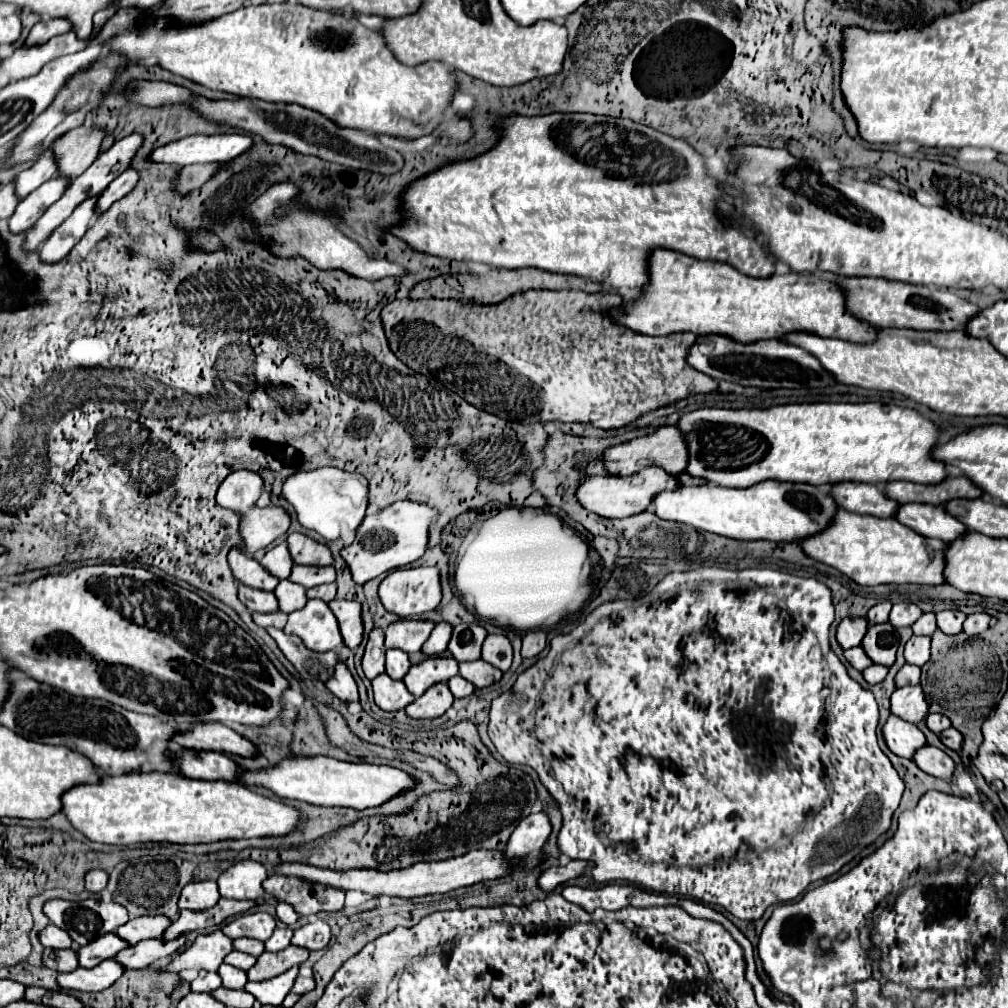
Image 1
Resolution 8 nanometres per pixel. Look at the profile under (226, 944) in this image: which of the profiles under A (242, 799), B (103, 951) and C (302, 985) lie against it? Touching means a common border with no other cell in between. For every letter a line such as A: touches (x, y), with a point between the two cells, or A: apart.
A: apart
B: apart
C: apart

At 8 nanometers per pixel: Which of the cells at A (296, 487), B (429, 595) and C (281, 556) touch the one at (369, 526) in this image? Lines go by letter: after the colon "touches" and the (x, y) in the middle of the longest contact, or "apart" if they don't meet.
A: touches (360, 523)
B: touches (401, 566)
C: apart

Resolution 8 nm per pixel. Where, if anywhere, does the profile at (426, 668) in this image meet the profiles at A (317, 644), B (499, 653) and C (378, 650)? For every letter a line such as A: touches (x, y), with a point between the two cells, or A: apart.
A: apart
B: apart
C: apart

